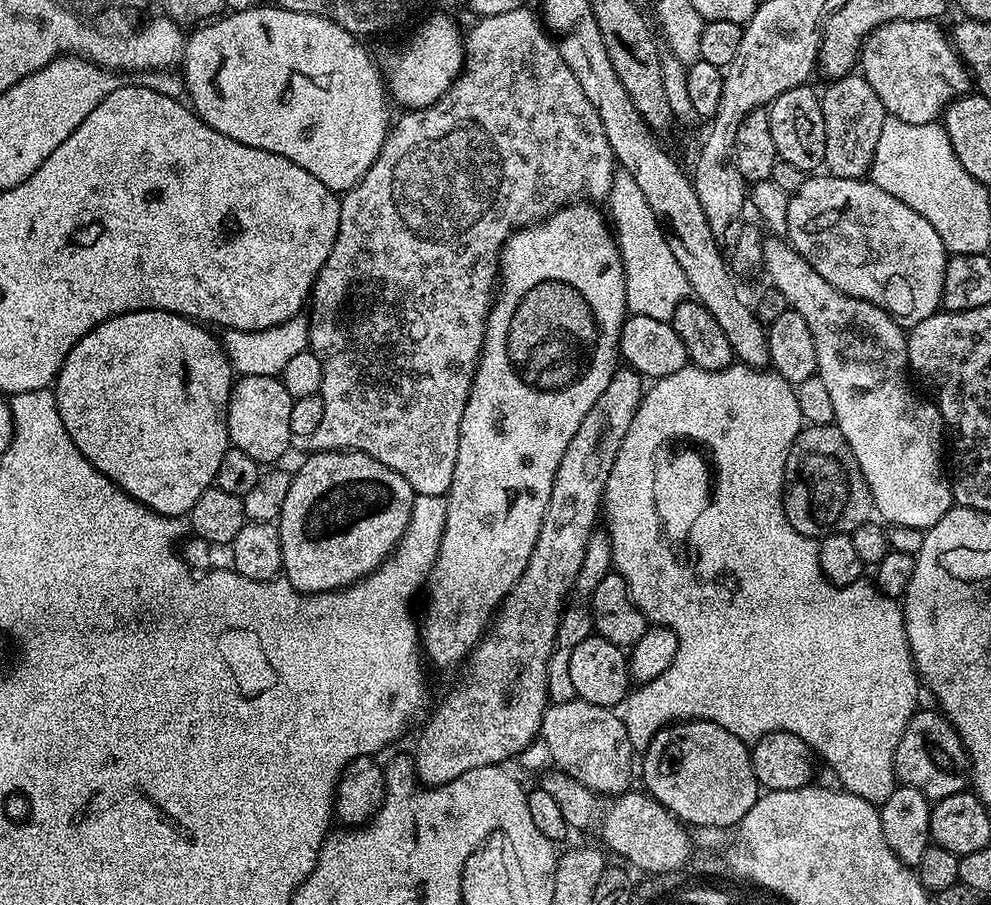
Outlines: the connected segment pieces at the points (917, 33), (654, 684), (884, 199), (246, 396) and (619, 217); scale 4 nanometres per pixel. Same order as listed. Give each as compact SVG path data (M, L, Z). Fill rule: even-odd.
M899 20L876 28L864 41L859 71L864 80L874 86L874 94L882 98L884 111L891 119L934 124L953 100L969 95L974 84L970 69L952 47L949 33L943 32L940 26L934 20Z
M739 362L733 363L727 368L723 368L721 372L711 372L710 370L702 370L695 366L689 366L678 370L678 374L670 374L669 376L661 376L655 381L656 384L647 389L644 393L644 399L640 401L638 410L634 414L634 422L630 422L630 430L626 430L626 438L622 438L622 450L618 450L618 458L612 467L610 478L606 482L606 490L604 491L604 503L602 505L602 516L606 521L608 519L608 528L606 527L606 535L608 543L612 550L612 568L620 575L628 587L628 597L636 603L636 609L642 613L644 619L653 625L669 628L674 630L674 634L678 638L678 654L674 654L674 662L670 662L670 666L662 673L658 674L658 678L654 678L648 684L636 686L629 691L626 699L623 701L622 719L623 722L632 722L632 732L629 736L657 736L664 728L667 728L677 722L685 720L705 720L706 722L714 722L718 726L722 726L722 730L730 730L730 734L734 734L739 740L745 742L755 742L760 740L766 734L771 732L789 732L798 738L802 738L802 742L806 742L812 747L813 753L818 754L819 759L823 761L827 767L832 768L838 774L838 778L842 778L842 786L844 791L852 792L858 798L864 798L866 802L877 806L886 802L886 798L890 798L890 794L898 787L896 779L896 771L894 770L894 754L898 750L898 742L910 718L918 710L916 699L922 693L922 681L916 674L916 669L912 663L912 652L908 648L908 639L906 638L906 630L904 629L904 609L900 600L892 600L886 594L882 594L876 589L875 583L857 582L855 584L845 584L843 586L832 584L820 569L820 545L813 537L798 534L798 530L794 530L794 526L790 526L790 522L784 513L784 467L786 466L786 458L790 454L790 446L796 440L796 436L801 430L802 421L800 411L798 410L798 398L793 385L787 380L782 379L774 370L761 370L758 368L749 368ZM672 432L692 432L692 436L704 436L704 440L708 440L708 444L716 444L716 456L720 456L720 496L716 496L716 504L712 504L712 508L708 508L708 512L704 512L704 516L700 516L700 524L696 524L696 532L692 532L692 544L696 544L696 552L700 552L700 564L696 564L696 576L676 576L676 572L672 572L672 556L668 556L668 552L664 552L664 548L660 548L660 542L656 541L658 534L658 526L656 518L652 520L644 517L644 464L648 464L648 460L652 460L652 448L656 448L656 444L660 444L660 440L664 440L664 436L672 436Z
M812 174L788 197L786 206L786 239L796 252L830 286L842 290L848 296L865 300L884 309L901 328L911 330L915 324L930 318L942 304L944 294L944 269L949 257L938 230L926 222L920 214L910 210L906 202L886 194L871 179L838 178L827 174Z
M240 376L232 385L232 393L228 399L228 438L231 447L242 450L261 466L272 466L288 452L294 443L290 430L290 406L293 398L286 394L286 386L275 376Z
M617 171L606 208L614 225L614 235L624 263L628 312L671 321L674 310L690 292L686 274L682 274L682 266L674 262L674 254L666 242L660 222L654 210L650 210L650 202L646 202L638 182L634 182L634 178L630 178L628 172Z

